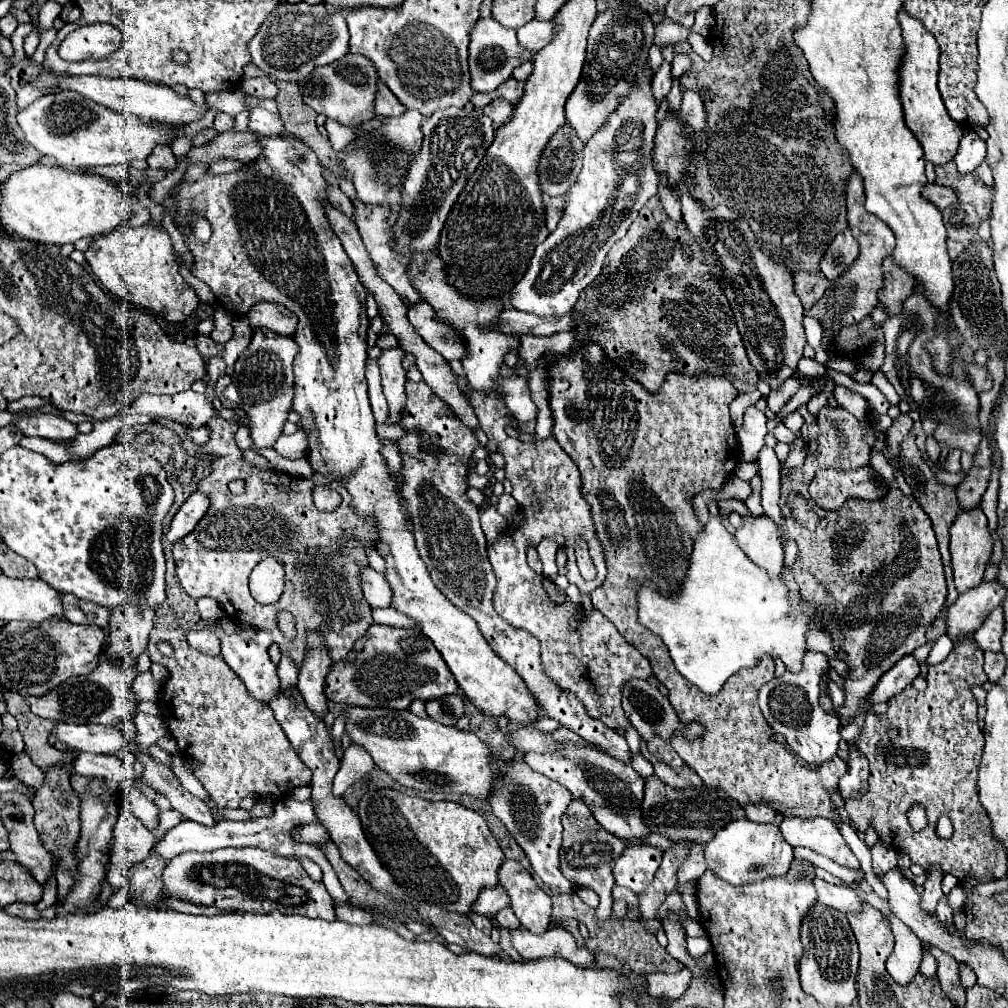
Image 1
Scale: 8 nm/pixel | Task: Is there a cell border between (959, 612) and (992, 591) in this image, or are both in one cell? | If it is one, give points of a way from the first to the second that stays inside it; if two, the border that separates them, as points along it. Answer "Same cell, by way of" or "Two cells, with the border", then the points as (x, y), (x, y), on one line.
Same cell, by way of (975, 599)

